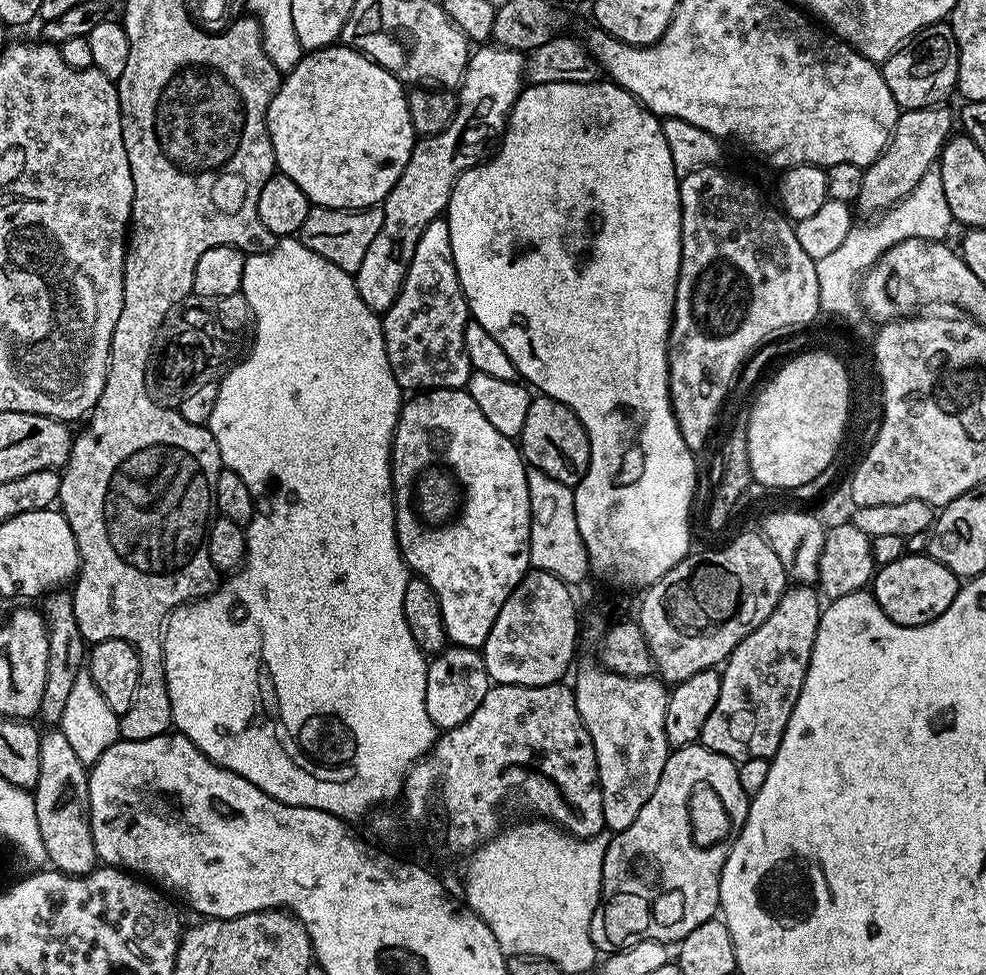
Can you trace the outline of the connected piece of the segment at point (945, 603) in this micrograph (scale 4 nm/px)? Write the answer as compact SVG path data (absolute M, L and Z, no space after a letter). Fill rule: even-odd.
M927 554L899 556L894 562L883 565L875 573L870 584L870 591L875 596L878 606L884 613L902 626L922 626L938 618L954 602L960 593L961 581L942 562Z

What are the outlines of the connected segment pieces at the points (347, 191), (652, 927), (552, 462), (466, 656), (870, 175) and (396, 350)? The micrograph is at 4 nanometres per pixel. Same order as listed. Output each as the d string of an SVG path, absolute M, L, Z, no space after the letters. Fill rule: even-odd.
M333 46L331 48L317 48L309 51L300 59L298 66L290 70L280 81L280 88L268 107L268 137L272 143L272 153L276 155L276 168L283 175L288 176L306 194L306 198L313 204L322 208L351 208L359 210L383 205L384 199L394 190L394 182L402 178L402 170L406 170L406 162L410 162L410 154L417 142L416 131L410 122L408 97L405 85L392 72L387 72L384 67L355 48L347 46Z
M699 742L669 751L666 766L662 766L662 778L658 778L658 786L654 786L654 794L650 794L638 818L634 818L626 830L615 833L608 841L606 858L602 862L600 904L594 910L594 918L590 922L590 938L597 953L611 954L637 940L679 942L686 938L686 934L690 934L690 930L702 926L702 922L713 919L720 912L720 879L732 844L704 844L696 838L694 828L688 828L684 798L688 796L690 786L700 780L708 782L704 786L708 792L720 792L726 804L724 810L734 816L736 825L741 828L744 824L750 797L742 790L742 782L738 782L737 761Z
M543 394L532 396L530 410L526 410L526 423L518 437L518 447L531 467L569 486L582 482L590 462L590 442L582 422L565 404Z
M449 646L444 651L435 653L428 660L426 674L426 714L430 714L430 722L434 722L437 730L462 726L462 722L466 722L466 718L478 710L489 687L484 658L477 649Z
M944 104L901 111L883 153L864 169L861 193L854 202L855 209L866 214L865 216L874 216L892 208L910 194L918 186L926 170L937 163L940 151L953 131L952 120L954 124L954 112Z
M447 219L430 222L418 238L410 270L396 301L383 313L384 345L390 370L405 393L419 394L433 388L463 389L473 374L464 335L470 323L468 299L458 282L454 250L450 250Z

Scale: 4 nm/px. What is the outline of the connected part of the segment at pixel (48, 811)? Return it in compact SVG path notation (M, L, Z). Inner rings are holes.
M56 726L41 731L38 754L38 782L32 796L47 863L68 876L84 876L98 866L88 813L89 769Z

